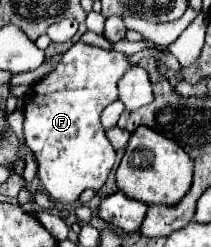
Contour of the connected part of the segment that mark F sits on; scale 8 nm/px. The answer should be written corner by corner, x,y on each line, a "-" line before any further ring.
76,42
60,60
60,64
42,80
32,86
32,92
24,98
24,138
28,148
34,152
40,166
40,184
46,188
48,196
62,204
72,204
86,190
100,190
114,164
114,148
108,142
100,114
102,110
118,98
118,80
132,64
128,58
116,50
102,50
84,42

